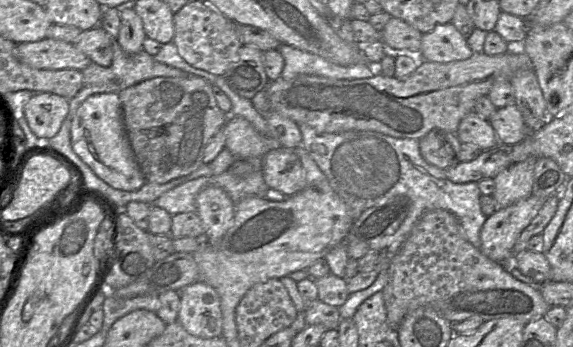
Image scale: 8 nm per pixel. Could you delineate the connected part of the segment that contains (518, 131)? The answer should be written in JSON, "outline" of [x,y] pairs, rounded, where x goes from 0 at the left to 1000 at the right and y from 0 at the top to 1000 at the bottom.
{"outline":[[[897,303],[867,311],[853,343],[873,412],[897,418],[920,392],[920,363],[906,314]]]}

